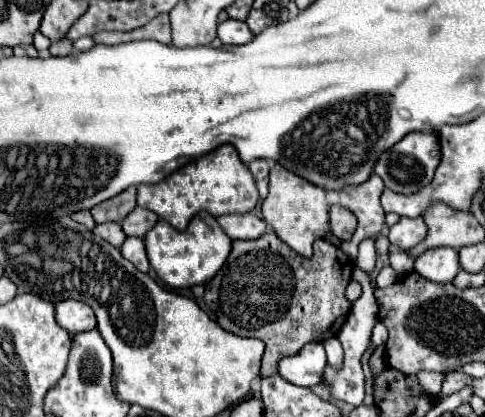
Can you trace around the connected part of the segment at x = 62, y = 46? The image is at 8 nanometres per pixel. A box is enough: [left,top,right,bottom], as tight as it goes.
[49,38,73,56]

